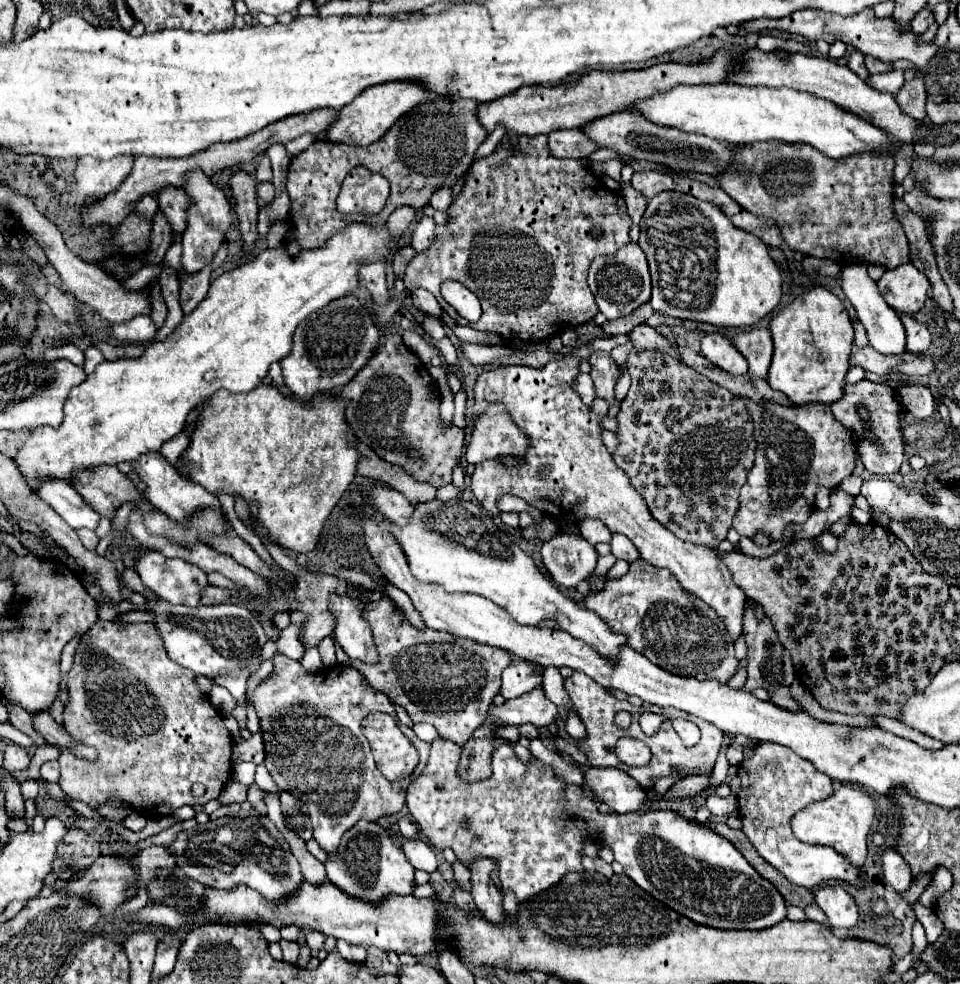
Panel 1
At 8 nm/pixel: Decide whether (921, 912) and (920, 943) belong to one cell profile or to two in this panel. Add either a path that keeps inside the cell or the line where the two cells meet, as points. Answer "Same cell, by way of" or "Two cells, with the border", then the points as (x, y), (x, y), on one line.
Two cells, with the border (917, 920), (920, 921), (920, 923), (922, 923), (922, 925), (924, 926), (924, 929), (926, 931), (926, 937), (928, 939), (929, 944)

